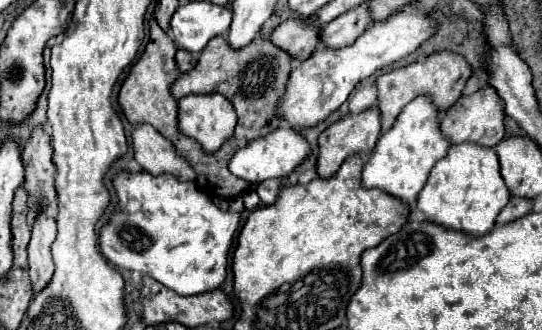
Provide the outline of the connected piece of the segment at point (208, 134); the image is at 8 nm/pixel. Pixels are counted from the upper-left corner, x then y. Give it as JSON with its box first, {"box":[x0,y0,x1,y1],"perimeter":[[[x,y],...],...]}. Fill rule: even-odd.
{"box":[178,94,236,152],"perimeter":[[[190,94],[180,98],[178,122],[180,122],[180,130],[186,136],[198,140],[206,152],[216,152],[234,134],[236,112],[222,94]]]}

